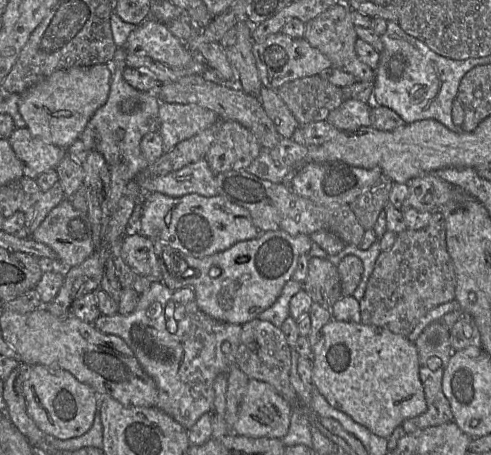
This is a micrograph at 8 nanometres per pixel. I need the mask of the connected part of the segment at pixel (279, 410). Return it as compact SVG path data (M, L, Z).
M249 379L233 430L237 435L281 439L290 426L291 407L268 383Z

